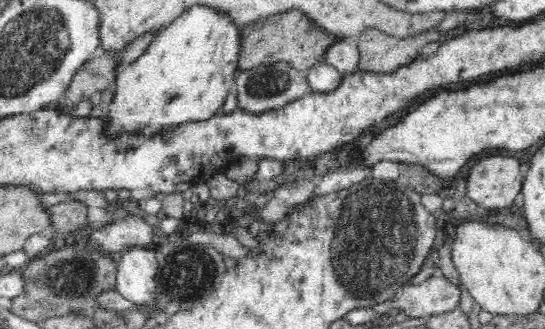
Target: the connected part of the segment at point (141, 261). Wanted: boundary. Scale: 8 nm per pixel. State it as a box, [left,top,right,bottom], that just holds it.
[117,246,157,312]

